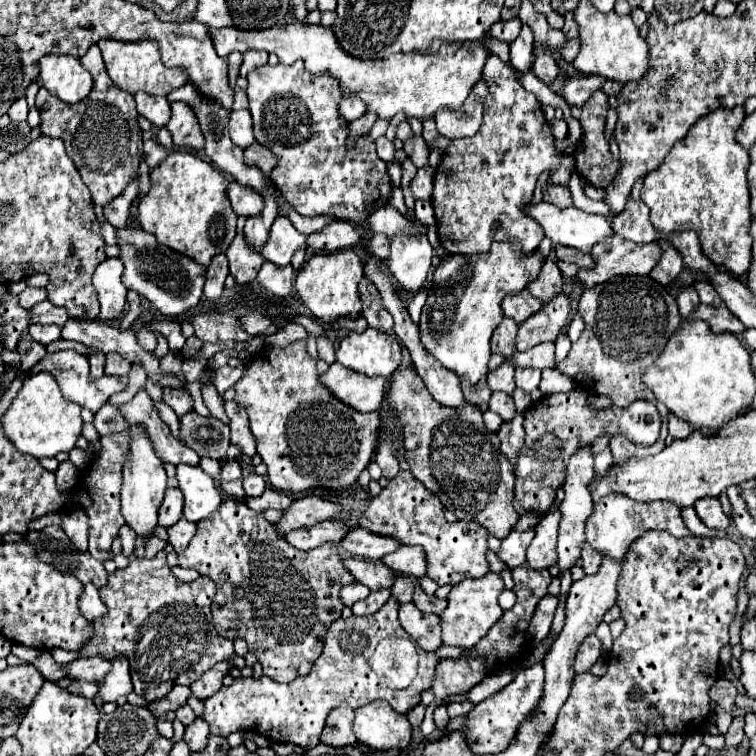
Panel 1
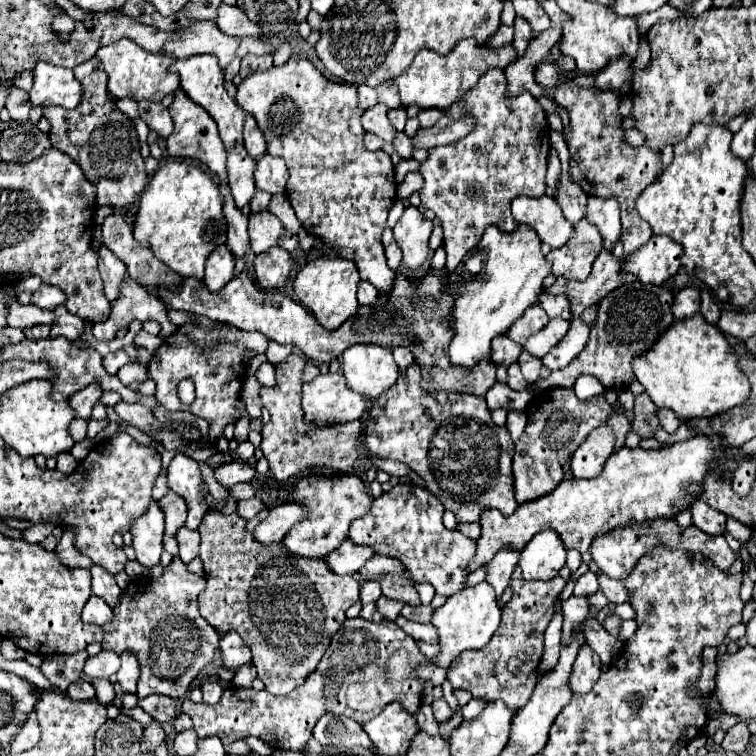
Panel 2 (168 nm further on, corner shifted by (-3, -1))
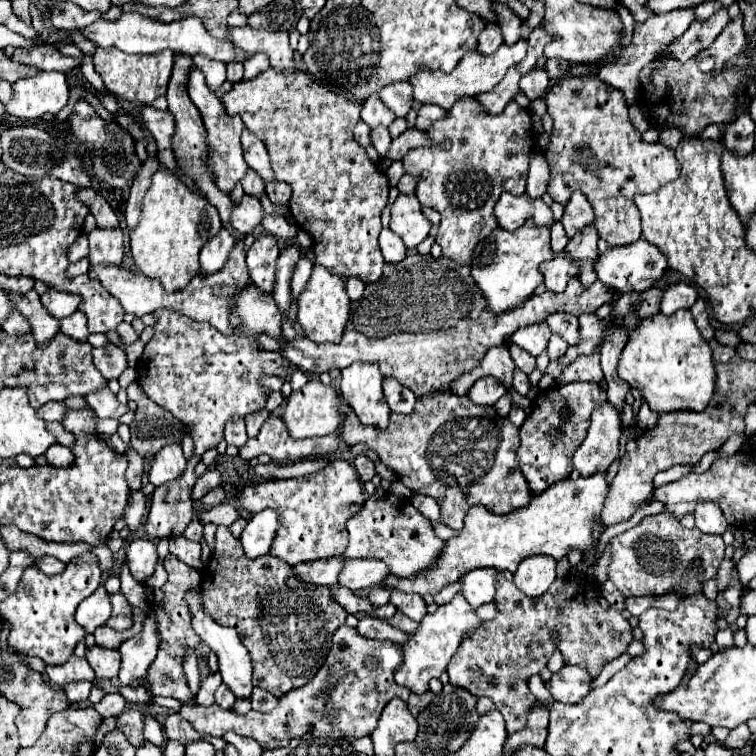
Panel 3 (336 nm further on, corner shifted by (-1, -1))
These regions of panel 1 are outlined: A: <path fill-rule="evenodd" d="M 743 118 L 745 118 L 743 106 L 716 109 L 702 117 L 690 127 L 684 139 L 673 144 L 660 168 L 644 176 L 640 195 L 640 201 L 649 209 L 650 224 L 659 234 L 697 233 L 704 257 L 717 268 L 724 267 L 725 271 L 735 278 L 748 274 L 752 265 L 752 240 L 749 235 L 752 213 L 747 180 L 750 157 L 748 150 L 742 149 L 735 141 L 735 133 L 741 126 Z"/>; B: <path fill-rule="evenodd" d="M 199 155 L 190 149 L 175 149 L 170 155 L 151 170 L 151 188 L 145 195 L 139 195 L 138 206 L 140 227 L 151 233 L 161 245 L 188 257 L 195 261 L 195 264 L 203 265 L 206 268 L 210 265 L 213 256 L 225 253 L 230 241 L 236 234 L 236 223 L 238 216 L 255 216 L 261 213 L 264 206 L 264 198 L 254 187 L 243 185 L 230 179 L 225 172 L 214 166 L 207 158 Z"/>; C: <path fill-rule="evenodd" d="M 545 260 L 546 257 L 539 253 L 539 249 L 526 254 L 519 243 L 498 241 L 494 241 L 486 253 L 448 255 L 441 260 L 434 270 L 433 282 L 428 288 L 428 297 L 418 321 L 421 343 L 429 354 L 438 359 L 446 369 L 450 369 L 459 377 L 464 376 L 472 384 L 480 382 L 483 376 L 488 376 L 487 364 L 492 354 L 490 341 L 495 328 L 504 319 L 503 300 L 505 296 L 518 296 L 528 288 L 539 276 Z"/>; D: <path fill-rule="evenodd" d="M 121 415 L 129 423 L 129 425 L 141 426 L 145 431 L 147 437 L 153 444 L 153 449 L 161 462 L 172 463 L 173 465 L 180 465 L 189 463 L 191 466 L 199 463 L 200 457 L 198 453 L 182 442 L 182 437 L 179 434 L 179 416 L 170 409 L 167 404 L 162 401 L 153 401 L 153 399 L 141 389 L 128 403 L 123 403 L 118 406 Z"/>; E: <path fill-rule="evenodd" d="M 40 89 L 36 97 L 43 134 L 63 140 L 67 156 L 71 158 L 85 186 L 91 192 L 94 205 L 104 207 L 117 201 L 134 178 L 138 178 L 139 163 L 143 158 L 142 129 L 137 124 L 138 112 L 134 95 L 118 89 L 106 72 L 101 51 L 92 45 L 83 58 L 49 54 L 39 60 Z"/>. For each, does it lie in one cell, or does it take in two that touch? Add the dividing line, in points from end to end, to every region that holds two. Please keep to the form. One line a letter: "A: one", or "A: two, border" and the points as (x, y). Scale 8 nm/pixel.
A: one
B: two, border (230, 179), (225, 191), (230, 206), (237, 216)
C: one
D: two, border (154, 402), (153, 406), (158, 412), (158, 417), (168, 427), (170, 432), (181, 440)
E: two, border (81, 59), (82, 66), (92, 79), (92, 86), (82, 100), (68, 104), (41, 87)

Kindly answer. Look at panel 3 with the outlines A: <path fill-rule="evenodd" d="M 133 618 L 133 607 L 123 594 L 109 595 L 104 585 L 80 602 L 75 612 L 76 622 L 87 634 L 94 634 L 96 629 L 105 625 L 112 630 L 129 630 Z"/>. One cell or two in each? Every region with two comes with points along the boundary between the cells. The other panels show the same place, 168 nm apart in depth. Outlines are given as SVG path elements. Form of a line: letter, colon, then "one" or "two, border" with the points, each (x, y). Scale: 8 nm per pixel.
A: two, border (109, 595), (111, 611), (105, 621), (106, 624)

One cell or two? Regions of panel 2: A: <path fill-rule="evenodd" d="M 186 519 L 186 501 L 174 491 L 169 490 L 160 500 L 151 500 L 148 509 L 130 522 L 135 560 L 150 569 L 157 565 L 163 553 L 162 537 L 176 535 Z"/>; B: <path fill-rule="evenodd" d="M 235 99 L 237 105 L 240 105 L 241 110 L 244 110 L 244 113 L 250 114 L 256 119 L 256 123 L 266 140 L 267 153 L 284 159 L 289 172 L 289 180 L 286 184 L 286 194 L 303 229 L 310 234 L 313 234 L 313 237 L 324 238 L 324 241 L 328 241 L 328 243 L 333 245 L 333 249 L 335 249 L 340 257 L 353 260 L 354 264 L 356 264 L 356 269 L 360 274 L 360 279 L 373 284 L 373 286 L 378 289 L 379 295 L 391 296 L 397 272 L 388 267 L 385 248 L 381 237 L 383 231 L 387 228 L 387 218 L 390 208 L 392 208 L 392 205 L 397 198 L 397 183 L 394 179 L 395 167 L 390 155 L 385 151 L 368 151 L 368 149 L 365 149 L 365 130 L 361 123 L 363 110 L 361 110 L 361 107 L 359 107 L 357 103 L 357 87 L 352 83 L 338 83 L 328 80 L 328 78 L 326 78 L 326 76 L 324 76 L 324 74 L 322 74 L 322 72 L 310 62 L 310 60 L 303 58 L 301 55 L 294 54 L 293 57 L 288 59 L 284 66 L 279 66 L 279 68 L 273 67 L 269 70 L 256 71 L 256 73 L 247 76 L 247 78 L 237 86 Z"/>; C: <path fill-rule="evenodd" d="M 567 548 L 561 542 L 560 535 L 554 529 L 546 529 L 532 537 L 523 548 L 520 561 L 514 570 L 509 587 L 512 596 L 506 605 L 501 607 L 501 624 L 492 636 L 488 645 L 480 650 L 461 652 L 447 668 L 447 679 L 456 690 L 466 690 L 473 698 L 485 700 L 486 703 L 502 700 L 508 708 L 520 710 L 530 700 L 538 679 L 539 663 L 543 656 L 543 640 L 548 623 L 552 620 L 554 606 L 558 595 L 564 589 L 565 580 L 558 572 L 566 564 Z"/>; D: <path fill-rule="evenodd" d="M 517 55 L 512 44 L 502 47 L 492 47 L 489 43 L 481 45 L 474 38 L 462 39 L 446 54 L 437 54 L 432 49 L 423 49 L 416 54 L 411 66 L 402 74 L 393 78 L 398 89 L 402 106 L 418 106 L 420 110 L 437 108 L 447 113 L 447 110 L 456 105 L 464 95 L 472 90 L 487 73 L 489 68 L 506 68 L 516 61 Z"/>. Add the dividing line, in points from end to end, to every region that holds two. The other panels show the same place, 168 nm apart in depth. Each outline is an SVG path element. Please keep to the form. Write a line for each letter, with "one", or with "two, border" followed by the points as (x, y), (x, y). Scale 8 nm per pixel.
A: two, border (157, 500), (159, 508), (164, 515), (165, 533)
B: one
C: two, border (517, 567), (528, 580), (546, 580), (557, 575)
D: one

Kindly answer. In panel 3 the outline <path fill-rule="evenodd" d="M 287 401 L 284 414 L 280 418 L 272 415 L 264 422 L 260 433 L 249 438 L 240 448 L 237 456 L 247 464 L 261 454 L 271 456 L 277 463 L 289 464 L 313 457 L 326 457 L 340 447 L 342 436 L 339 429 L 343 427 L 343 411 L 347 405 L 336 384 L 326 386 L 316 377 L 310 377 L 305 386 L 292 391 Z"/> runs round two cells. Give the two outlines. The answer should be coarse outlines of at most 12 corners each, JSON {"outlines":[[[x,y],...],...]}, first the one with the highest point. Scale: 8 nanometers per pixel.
{"outlines":[[[316,377],[292,391],[283,420],[292,438],[343,427],[347,405]],[[272,415],[237,456],[261,454],[280,464],[326,457],[340,447],[339,431],[295,439]]]}

